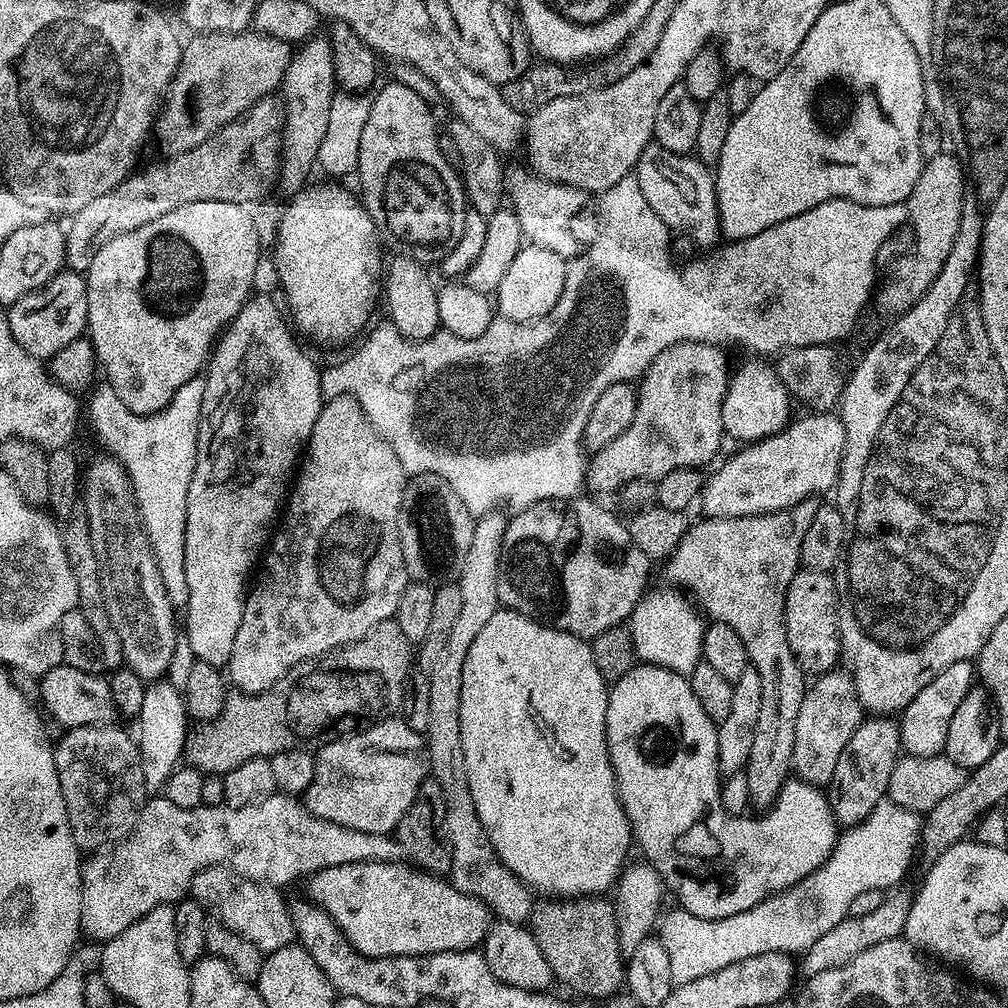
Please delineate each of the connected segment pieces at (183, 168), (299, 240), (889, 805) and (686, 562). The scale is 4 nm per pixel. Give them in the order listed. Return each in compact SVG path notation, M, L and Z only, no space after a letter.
M265 98L257 102L249 112L230 122L221 132L215 132L206 142L202 142L194 150L186 150L182 154L162 160L162 164L154 164L150 168L133 171L114 190L106 190L98 198L93 198L87 206L82 206L67 221L64 241L66 242L65 265L73 272L87 274L90 262L94 262L94 254L110 242L118 234L126 234L138 226L146 226L146 222L154 222L162 218L162 214L170 214L170 210L178 210L178 206L186 206L190 202L234 202L252 206L271 188L277 187L280 179L280 158L284 150L284 109L276 98Z
M309 183L289 199L292 201L285 206L276 228L276 276L295 331L305 341L313 340L324 348L340 348L352 339L355 341L369 327L368 319L376 308L376 299L379 301L382 296L382 273L386 264L383 259L380 261L382 237L363 200L353 189L351 192L343 188L340 185L343 183L330 183L334 184Z
M885 798L876 803L862 823L845 827L837 835L834 850L822 867L750 910L717 920L703 920L679 906L673 907L673 912L665 911L658 921L658 938L670 958L673 985L694 982L694 978L758 954L804 953L822 934L849 916L850 902L858 894L884 892L899 885L896 883L908 872L912 850L917 849L921 827L922 820L917 813Z
M809 498L784 508L781 512L717 520L700 518L697 524L695 521L689 527L682 542L678 542L678 546L666 561L667 583L690 594L697 609L709 621L731 626L738 634L738 638L742 638L742 646L746 646L749 665L758 672L762 684L762 700L758 722L753 732L749 760L742 769L746 774L746 782L750 782L753 809L767 810L777 803L785 784L789 783L788 772L793 771L794 728L806 691L806 681L804 682L806 673L798 666L794 654L790 651L790 642L786 642L784 595L790 586L790 578L794 578L794 574L801 567L802 534L806 534L820 506L819 499Z

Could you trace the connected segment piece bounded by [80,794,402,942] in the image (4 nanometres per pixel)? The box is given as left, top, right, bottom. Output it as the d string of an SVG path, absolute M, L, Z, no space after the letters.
M283 794L266 796L241 808L183 808L163 798L152 798L125 840L114 850L89 855L83 861L80 927L92 940L113 940L150 910L185 899L192 880L204 868L227 866L254 882L283 889L299 876L307 878L323 868L354 862L395 864L401 856L395 835L366 834L326 822L310 814L299 799Z

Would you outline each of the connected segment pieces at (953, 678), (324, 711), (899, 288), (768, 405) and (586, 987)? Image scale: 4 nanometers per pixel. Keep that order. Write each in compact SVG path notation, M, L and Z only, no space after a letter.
M959 660L946 666L946 670L938 674L938 678L933 678L928 685L922 686L922 690L918 690L918 694L914 694L914 698L898 716L900 747L907 755L930 758L943 753L950 722L954 719L954 713L958 710L962 698L966 698L966 694L974 687L977 676L973 661Z
M394 618L378 622L361 640L335 648L317 660L307 660L294 666L270 690L255 694L237 691L229 695L219 717L197 725L189 733L183 757L189 767L205 775L220 776L234 770L234 766L242 766L242 762L250 762L250 758L270 758L282 750L295 748L319 750L323 744L340 736L348 736L370 724L395 717L400 711L404 683L413 667L411 664L414 664L414 648L408 643L406 634L402 634L402 626L398 626Z
M942 150L934 158L925 160L918 182L914 182L914 190L910 190L906 201L908 220L912 223L912 245L905 256L893 262L892 269L885 276L883 273L875 289L874 308L876 304L878 315L887 318L901 316L920 301L926 290L930 290L954 246L954 238L958 238L963 197L964 167L951 151Z
M748 358L740 369L731 373L726 396L722 402L722 426L729 437L740 442L765 440L767 436L778 434L787 428L793 415L794 401L777 376L775 367L763 364L763 359Z
M597 894L587 898L544 898L533 907L530 930L550 962L557 981L568 988L603 1002L626 984L626 956L618 942L616 906Z

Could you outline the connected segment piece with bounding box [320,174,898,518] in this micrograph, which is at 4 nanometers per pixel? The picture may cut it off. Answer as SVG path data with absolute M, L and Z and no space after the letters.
M630 174L622 178L622 182L614 182L610 190L599 193L598 200L600 200L600 233L589 248L587 245L578 255L567 261L565 285L562 287L561 296L558 302L555 302L554 308L544 317L530 324L515 324L514 321L496 318L493 319L491 328L486 330L486 334L478 338L458 338L454 334L438 330L425 340L407 340L392 323L383 322L384 324L378 325L376 329L373 327L359 341L360 352L364 356L348 356L345 360L330 365L328 369L325 367L320 373L320 385L324 397L354 397L362 406L366 418L370 418L370 422L378 430L378 434L388 436L391 428L400 420L398 451L405 473L409 477L438 474L447 482L450 490L454 490L454 494L462 498L462 506L466 506L466 510L473 518L484 516L487 512L499 509L501 506L505 509L519 510L529 508L531 504L537 504L543 500L567 500L579 497L580 487L583 489L586 484L586 453L582 443L586 430L586 418L590 418L590 410L598 394L602 394L602 390L606 390L606 386L611 384L639 381L644 371L654 362L654 358L662 354L662 350L678 342L689 340L724 346L729 340L732 344L741 344L742 347L749 348L752 351L749 353L752 354L764 354L760 352L783 354L789 348L819 344L835 345L836 340L842 339L855 326L860 311L867 304L869 307L870 297L873 295L874 285L878 280L878 272L877 276L875 272L876 255L879 254L880 247L895 234L896 212L898 212L895 204L862 206L849 200L827 200L806 210L806 214L786 218L786 222L778 222L778 226L770 226L770 230L762 230L762 234L754 234L754 238L725 243L723 245L725 248L721 252L709 251L705 255L709 255L705 260L692 258L681 263L681 268L675 268L672 265L674 256L670 251L670 229L662 222L662 218L658 218L658 214L654 214L654 210L650 210L650 202L642 198L642 190L638 190L635 175Z

